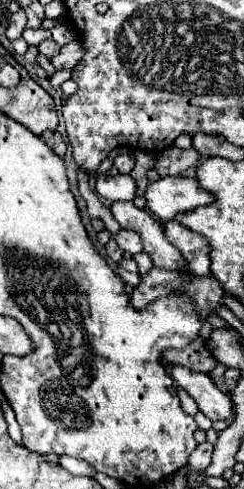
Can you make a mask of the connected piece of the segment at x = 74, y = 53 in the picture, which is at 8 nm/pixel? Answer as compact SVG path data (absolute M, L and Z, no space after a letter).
M71 41L71 43L67 43L65 47L61 47L59 55L51 57L49 61L53 63L55 71L61 71L61 69L73 71L73 67L75 67L75 65L79 63L79 59L81 59L81 53L85 53L83 45L81 45L79 41Z

